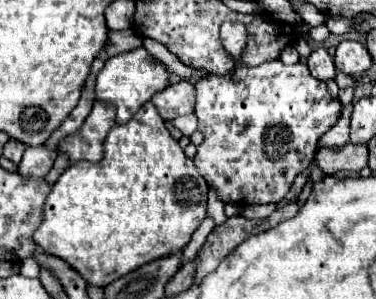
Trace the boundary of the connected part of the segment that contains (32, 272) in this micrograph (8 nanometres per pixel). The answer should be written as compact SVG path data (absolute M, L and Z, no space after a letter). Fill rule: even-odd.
M26 258L22 260L20 273L26 277L39 278L40 268L33 259Z

